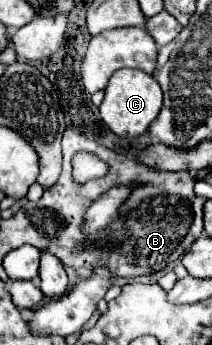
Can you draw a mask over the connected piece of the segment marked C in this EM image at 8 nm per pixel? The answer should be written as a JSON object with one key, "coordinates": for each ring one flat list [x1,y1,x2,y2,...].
{"coordinates":[[120,69,110,77,106,97,100,105,102,121,120,137,138,137,148,131,150,123,158,117,162,107,162,89,156,79,138,69]]}

